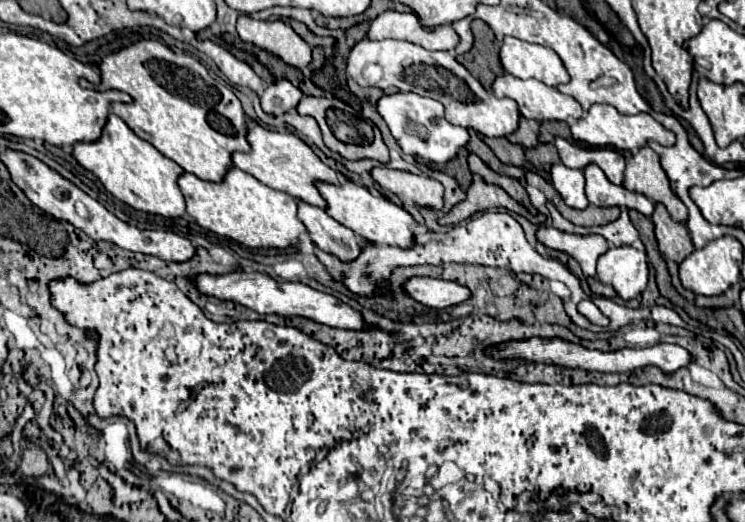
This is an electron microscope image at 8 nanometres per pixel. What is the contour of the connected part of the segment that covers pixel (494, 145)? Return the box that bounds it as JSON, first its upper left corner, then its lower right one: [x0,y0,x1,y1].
[484,137,530,167]

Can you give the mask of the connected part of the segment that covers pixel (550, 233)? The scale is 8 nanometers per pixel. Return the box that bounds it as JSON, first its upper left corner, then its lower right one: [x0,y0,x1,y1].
[536,227,608,277]

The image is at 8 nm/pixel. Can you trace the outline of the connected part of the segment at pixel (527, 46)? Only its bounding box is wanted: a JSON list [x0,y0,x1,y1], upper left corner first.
[500,37,570,87]

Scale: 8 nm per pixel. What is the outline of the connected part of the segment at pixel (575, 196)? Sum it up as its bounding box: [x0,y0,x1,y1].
[552,165,588,209]

